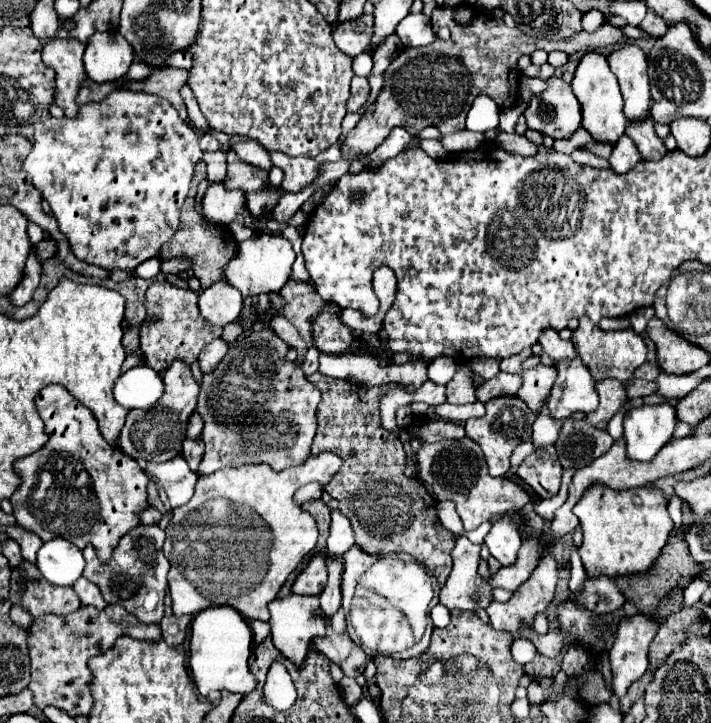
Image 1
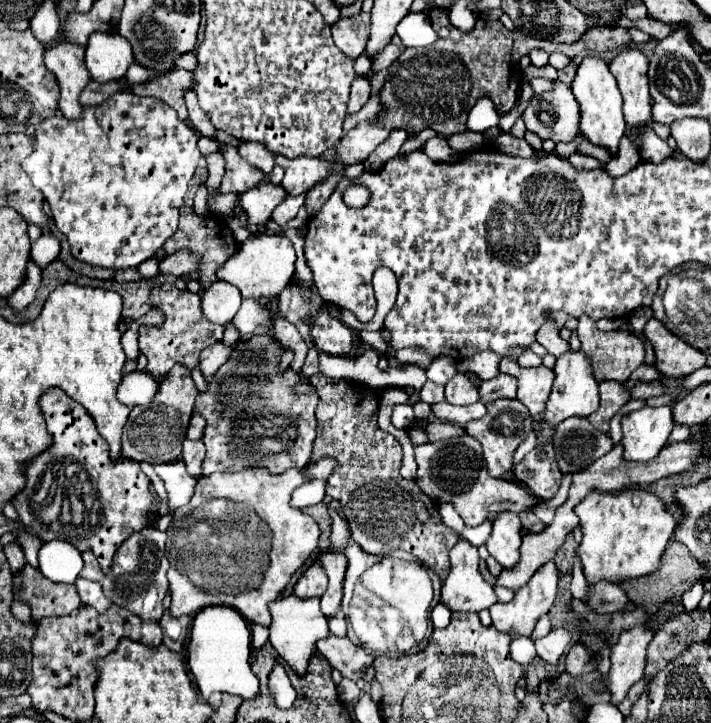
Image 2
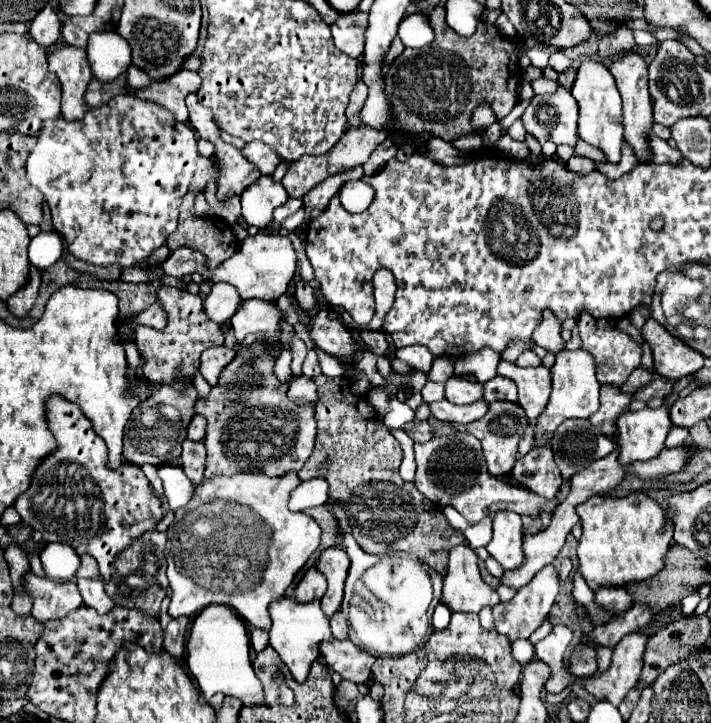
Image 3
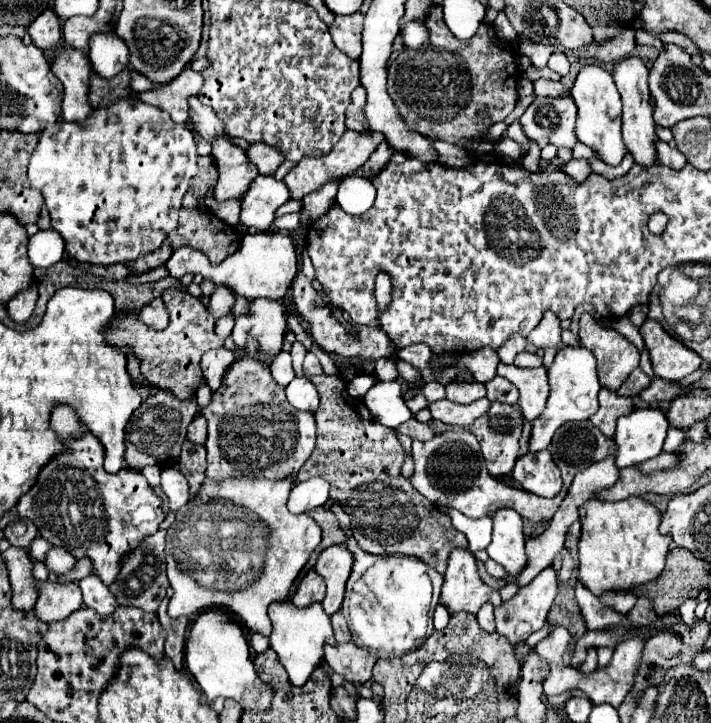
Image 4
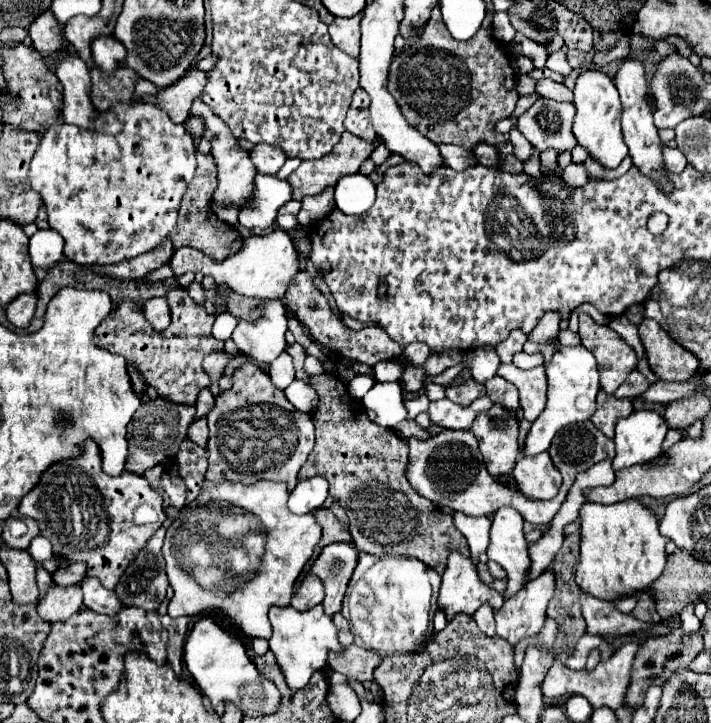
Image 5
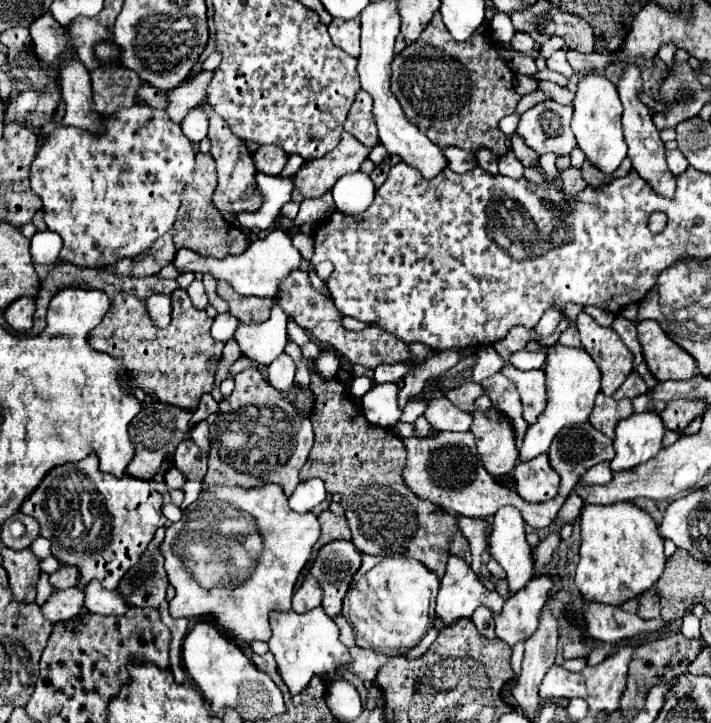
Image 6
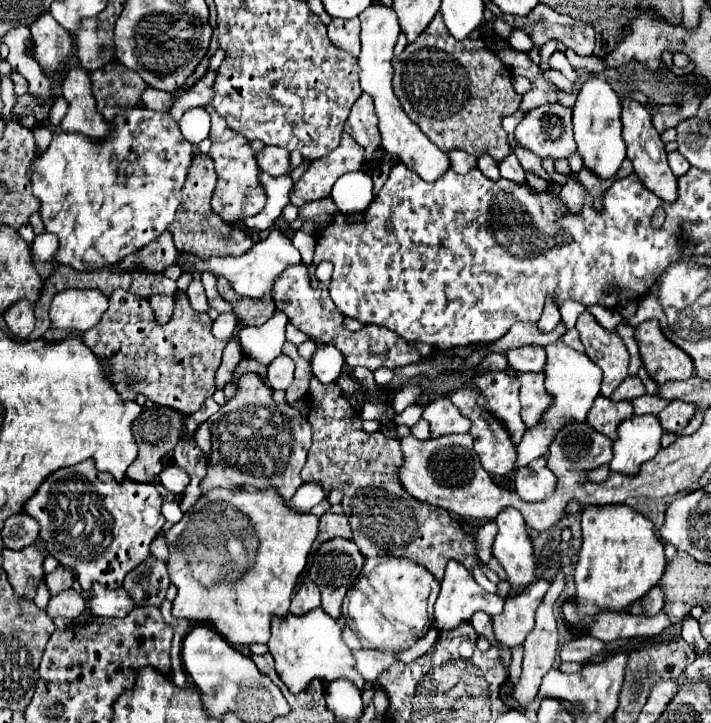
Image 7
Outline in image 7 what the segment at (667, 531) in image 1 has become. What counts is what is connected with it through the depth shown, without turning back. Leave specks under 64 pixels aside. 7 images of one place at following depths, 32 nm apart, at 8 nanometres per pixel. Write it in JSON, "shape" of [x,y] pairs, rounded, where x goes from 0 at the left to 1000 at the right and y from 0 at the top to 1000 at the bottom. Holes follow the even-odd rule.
{"shape":[[[883,700],[824,703],[819,708],[819,747],[821,750],[819,750],[819,761],[816,761],[816,775],[807,788],[810,824],[790,838],[790,855],[802,869],[807,869],[813,874],[830,874],[830,866],[841,846],[847,846],[847,844],[883,846],[883,841],[892,833],[897,833],[914,813],[920,813],[934,794],[937,772],[934,772],[934,755],[920,736],[920,725]]]}

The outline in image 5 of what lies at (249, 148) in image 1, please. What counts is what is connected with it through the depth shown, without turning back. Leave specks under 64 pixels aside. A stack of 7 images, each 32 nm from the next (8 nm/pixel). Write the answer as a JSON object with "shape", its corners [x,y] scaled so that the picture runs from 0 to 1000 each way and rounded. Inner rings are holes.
{"shape":[[[360,199],[357,207],[352,210],[352,219],[363,238],[388,241],[399,230],[405,216],[399,216],[399,210],[394,210],[394,205],[385,205],[380,199]]]}

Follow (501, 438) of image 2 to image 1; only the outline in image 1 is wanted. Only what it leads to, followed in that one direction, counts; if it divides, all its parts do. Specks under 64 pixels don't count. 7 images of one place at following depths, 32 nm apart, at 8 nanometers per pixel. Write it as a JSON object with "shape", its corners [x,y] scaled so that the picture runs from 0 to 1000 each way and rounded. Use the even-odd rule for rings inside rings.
{"shape":[[[706,548],[684,559],[684,575],[664,578],[653,586],[655,600],[678,617],[689,658],[709,658],[717,650],[717,631],[729,614],[745,606],[751,581],[754,581],[754,573],[729,548],[720,548],[720,550]]]}

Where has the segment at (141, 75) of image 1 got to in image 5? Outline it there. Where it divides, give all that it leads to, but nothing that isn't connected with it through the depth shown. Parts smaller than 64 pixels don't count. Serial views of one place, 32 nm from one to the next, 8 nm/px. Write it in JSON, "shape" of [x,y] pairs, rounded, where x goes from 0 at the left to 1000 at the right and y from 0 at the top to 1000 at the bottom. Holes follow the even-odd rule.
{"shape":[[[197,108],[197,111],[191,113],[191,133],[194,133],[194,136],[203,136],[203,133],[217,133],[219,127],[222,127],[222,122],[219,122],[217,116],[211,116],[208,111],[200,111],[200,108]]]}

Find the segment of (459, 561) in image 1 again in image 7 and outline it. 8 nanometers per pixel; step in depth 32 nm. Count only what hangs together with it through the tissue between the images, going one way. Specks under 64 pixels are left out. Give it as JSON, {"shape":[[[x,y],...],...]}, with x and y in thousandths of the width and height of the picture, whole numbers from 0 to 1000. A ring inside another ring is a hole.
{"shape":[[[633,775],[627,783],[627,794],[624,802],[619,808],[619,824],[610,835],[610,858],[608,866],[613,871],[636,871],[641,869],[647,860],[655,860],[667,852],[667,846],[684,846],[689,852],[698,852],[706,846],[709,830],[700,822],[689,822],[684,819],[675,808],[669,808],[669,802],[664,799],[664,794],[641,775]]]}

